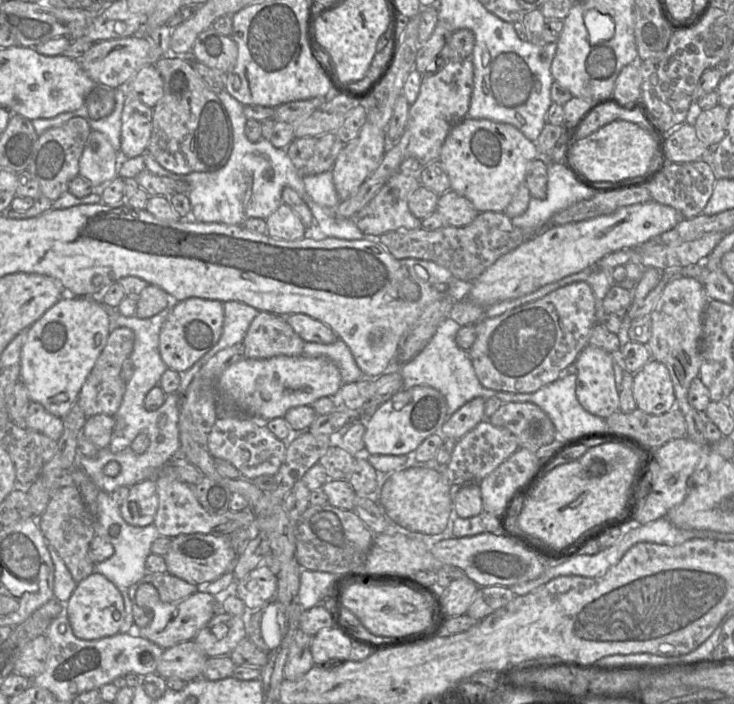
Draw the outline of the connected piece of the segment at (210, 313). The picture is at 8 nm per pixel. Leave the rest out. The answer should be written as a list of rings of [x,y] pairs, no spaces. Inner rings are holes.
[[[191,297],[178,301],[171,309],[159,335],[160,356],[169,369],[186,372],[220,339],[224,322],[224,306],[218,300]]]

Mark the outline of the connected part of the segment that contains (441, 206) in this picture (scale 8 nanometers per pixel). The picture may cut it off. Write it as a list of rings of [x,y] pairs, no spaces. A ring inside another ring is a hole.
[[[452,190],[439,197],[436,212],[443,217],[446,226],[452,227],[467,226],[479,214],[468,199]]]

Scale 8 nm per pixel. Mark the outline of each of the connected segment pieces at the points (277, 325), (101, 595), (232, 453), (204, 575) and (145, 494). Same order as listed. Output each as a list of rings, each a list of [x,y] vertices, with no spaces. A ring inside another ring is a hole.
[[[268,312],[257,314],[242,343],[243,357],[250,359],[301,356],[305,344],[287,323],[285,317]]]
[[[97,572],[91,573],[76,584],[65,607],[73,634],[82,640],[95,640],[116,635],[125,618],[124,602],[120,591],[110,580]]]
[[[244,414],[227,418],[217,418],[207,441],[207,447],[214,459],[222,459],[232,464],[243,478],[253,480],[262,475],[274,476],[282,465],[287,443],[277,439],[263,421]],[[241,451],[249,452],[249,460],[243,461]]]
[[[194,533],[172,538],[168,552],[162,556],[167,572],[189,583],[211,583],[230,571],[237,558],[227,536]]]
[[[144,480],[129,489],[127,499],[119,510],[126,523],[144,527],[153,523],[158,508],[158,496],[155,480]]]

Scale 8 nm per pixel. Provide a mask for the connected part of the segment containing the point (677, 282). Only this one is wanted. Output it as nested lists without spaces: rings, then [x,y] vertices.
[[[691,277],[677,278],[664,288],[658,302],[650,313],[651,337],[647,346],[652,359],[663,363],[672,380],[676,404],[684,415],[687,438],[697,444],[707,443],[704,437],[704,413],[696,411],[688,402],[688,390],[693,379],[699,376],[701,358],[699,353],[703,326],[703,313],[709,299],[704,286]]]

